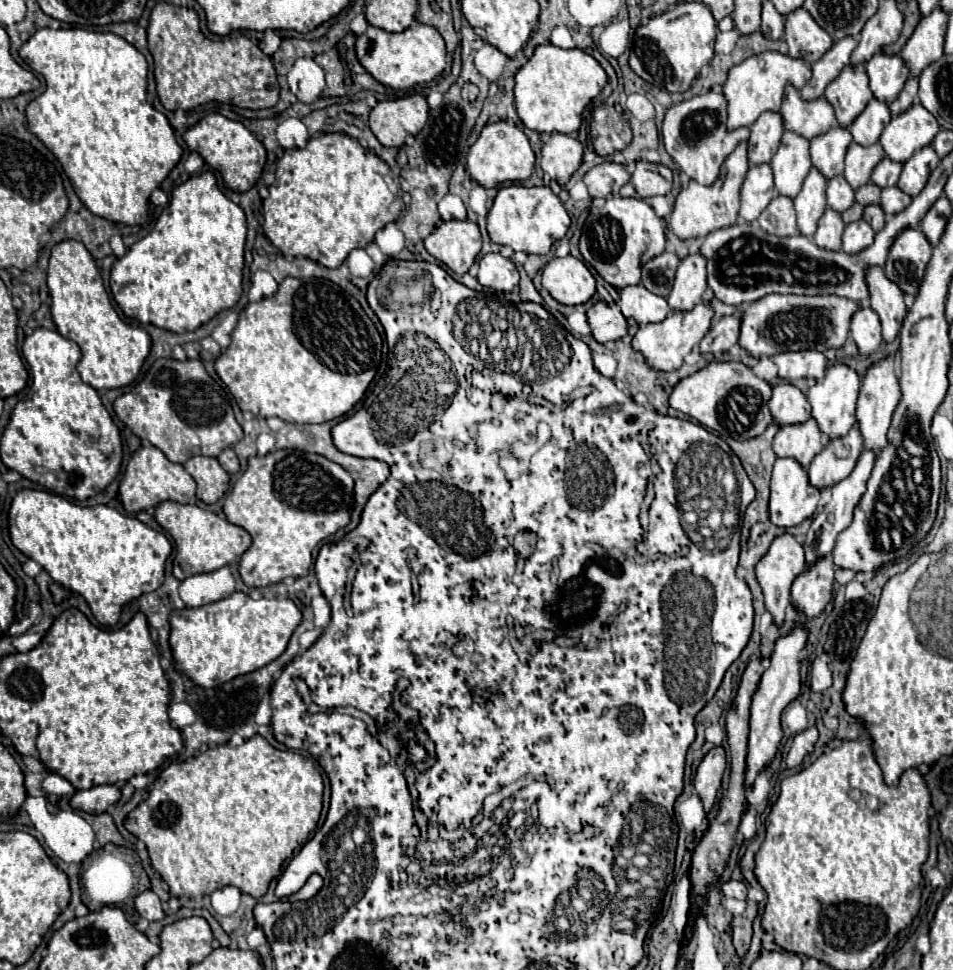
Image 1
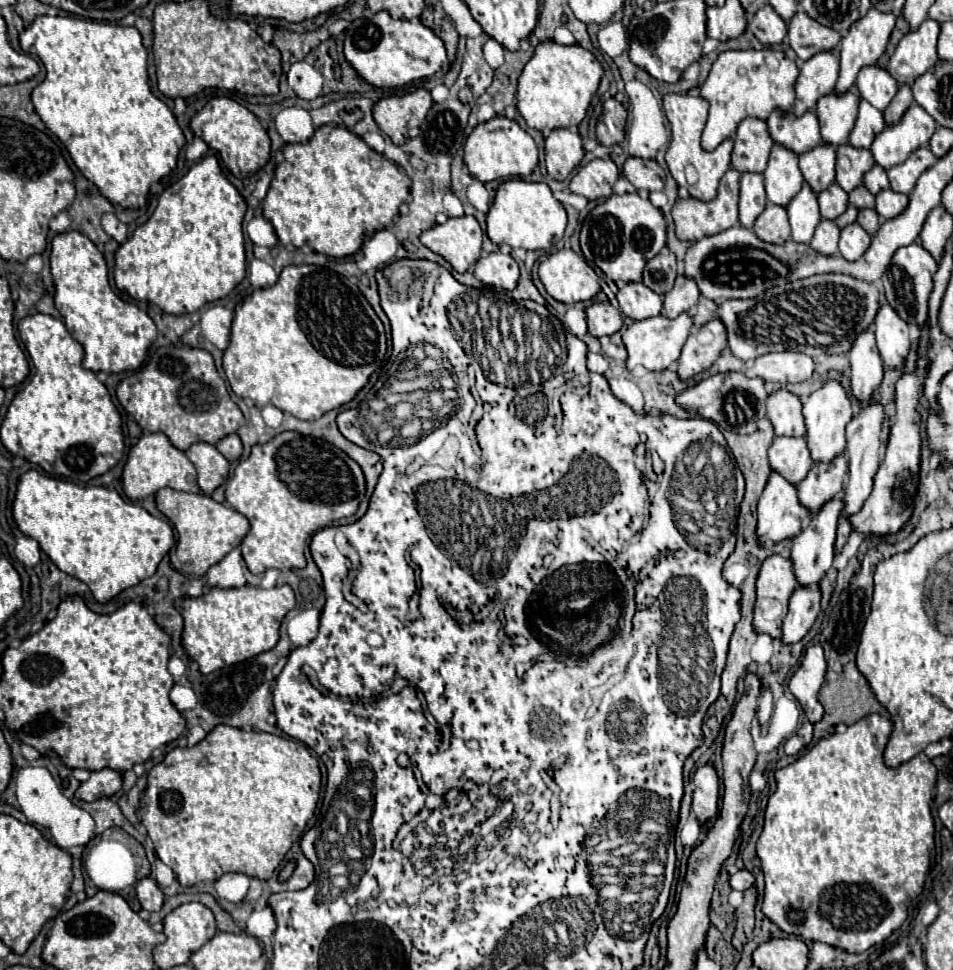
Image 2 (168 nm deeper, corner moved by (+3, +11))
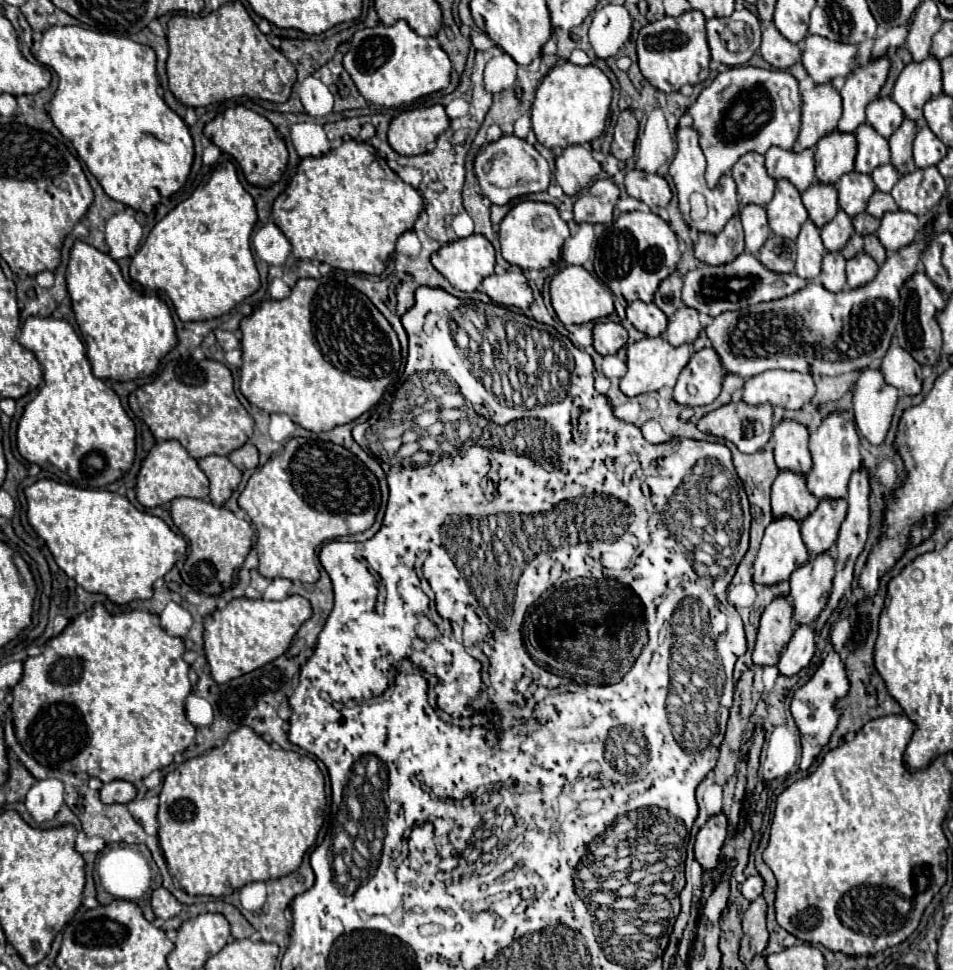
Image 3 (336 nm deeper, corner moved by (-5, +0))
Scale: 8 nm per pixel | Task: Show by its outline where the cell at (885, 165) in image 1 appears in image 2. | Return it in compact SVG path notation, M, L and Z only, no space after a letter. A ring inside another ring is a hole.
M873 166L865 178L863 178L863 186L871 192L871 194L877 194L879 190L887 190L889 188L889 180L887 180L887 172L879 166Z

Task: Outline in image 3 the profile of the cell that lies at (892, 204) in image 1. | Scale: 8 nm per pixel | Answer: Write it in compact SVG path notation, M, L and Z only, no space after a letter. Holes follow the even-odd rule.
M887 211L877 229L877 237L887 251L899 251L911 245L921 231L921 221L917 215L907 211Z

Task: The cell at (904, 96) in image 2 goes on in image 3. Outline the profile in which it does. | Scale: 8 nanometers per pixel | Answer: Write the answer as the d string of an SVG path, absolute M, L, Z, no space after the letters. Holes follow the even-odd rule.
M903 119L901 127L889 137L889 145L891 145L891 163L893 167L901 173L913 173L917 167L913 163L913 155L911 155L911 147L913 147L913 139L917 133L917 123L911 119Z

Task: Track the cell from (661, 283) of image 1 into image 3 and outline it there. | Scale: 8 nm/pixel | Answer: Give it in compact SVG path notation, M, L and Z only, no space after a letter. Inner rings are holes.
M673 271L667 279L661 281L659 289L655 291L653 303L655 303L667 317L671 317L679 307L683 307L681 287L683 287L683 279L681 279L681 275L679 275L677 271Z

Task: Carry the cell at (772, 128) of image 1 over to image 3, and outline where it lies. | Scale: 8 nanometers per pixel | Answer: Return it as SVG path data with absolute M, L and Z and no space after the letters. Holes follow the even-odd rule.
M745 153L733 165L733 179L737 183L737 193L741 197L741 205L757 203L767 205L775 191L775 179L767 173L765 157L761 153Z

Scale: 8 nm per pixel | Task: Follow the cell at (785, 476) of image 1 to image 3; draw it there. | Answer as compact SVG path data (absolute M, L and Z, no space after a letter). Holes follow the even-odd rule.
M781 515L781 517L773 519L771 525L765 529L765 535L761 539L761 549L759 549L757 559L753 563L753 581L763 583L763 585L779 583L779 581L787 579L807 559L809 559L809 551L807 551L803 537L801 537L799 523L789 515Z

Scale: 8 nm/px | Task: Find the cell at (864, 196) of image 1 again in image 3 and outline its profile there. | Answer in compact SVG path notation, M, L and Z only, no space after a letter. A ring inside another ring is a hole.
M859 213L859 215L853 217L853 227L855 227L855 231L861 233L861 235L875 233L875 231L879 229L879 223L881 223L881 221L879 221L877 217L869 215L869 213Z

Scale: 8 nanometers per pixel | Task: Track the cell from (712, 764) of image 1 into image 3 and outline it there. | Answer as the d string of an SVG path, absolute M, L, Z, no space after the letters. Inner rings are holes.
M723 813L711 815L707 823L699 829L695 841L695 859L703 869L713 869L719 861L721 847L727 835L727 817Z

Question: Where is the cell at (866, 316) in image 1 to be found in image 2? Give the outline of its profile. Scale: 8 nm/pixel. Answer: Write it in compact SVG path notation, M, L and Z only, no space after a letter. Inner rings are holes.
M873 328L865 330L851 348L851 394L861 402L869 404L875 390L883 382L883 362L875 346Z

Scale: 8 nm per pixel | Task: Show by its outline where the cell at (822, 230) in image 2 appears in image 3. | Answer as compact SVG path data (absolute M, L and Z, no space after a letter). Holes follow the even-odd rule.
M825 253L823 263L821 263L821 281L827 289L839 291L847 287L847 277L845 277L845 257L841 253Z

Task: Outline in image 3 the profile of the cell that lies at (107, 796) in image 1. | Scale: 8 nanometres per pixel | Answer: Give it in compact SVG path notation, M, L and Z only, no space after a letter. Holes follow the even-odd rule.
M111 781L105 783L99 793L105 805L113 805L113 803L131 803L137 791L129 781Z

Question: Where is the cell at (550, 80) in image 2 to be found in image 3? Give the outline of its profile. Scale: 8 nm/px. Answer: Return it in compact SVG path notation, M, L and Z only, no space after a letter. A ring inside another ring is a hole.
M565 61L555 65L539 83L535 101L531 105L531 125L537 135L537 141L543 147L567 147L567 145L585 145L599 137L605 129L609 103L613 87L607 75L595 65L573 65Z

